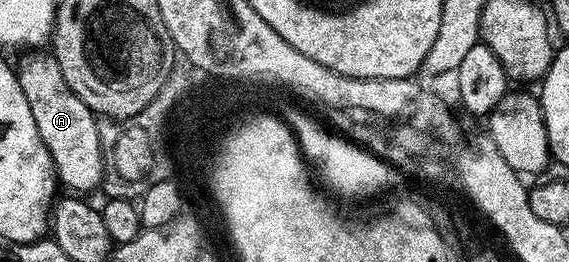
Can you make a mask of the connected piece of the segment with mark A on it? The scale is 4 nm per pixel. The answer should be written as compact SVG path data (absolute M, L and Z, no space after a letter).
M33 50L16 65L19 86L27 97L27 106L31 106L31 115L35 117L35 126L39 126L39 138L57 167L57 176L66 189L77 194L89 194L102 183L105 174L105 162L102 156L102 141L98 130L98 117L67 86L59 62L45 50Z

